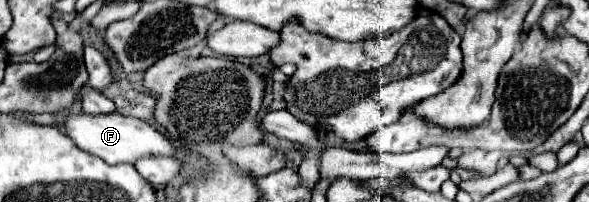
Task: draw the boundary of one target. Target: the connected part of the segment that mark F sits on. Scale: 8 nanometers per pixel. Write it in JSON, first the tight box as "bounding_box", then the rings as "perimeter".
{"bounding_box":[64,112,178,164],"perimeter":[[[118,112],[102,116],[88,116],[88,114],[68,116],[68,120],[64,122],[64,132],[78,144],[78,148],[100,156],[108,164],[136,164],[144,156],[178,158],[178,152],[172,146],[172,142],[164,134],[160,134],[152,124]]]}

